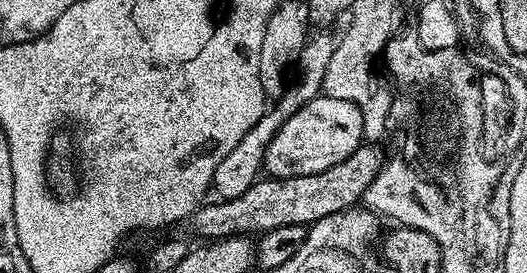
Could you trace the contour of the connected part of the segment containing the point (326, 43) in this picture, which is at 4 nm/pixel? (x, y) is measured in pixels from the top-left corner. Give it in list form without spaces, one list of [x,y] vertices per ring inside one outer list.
[[[316,33],[306,41],[293,67],[293,79],[295,78],[295,80],[293,82],[292,79],[285,94],[278,97],[275,110],[273,108],[266,109],[263,118],[259,118],[255,126],[251,130],[247,130],[242,141],[216,167],[212,187],[220,199],[234,200],[240,194],[246,193],[251,185],[256,183],[264,167],[266,150],[269,148],[270,142],[274,140],[275,134],[282,128],[284,122],[287,122],[287,119],[301,110],[307,102],[313,101],[322,93],[323,77],[327,72],[327,65],[331,62],[331,55],[334,54],[335,48],[336,39],[327,34],[317,35]]]

